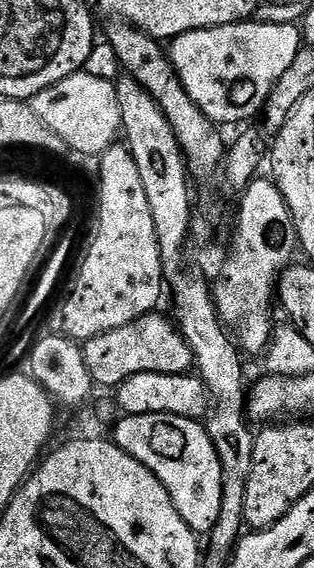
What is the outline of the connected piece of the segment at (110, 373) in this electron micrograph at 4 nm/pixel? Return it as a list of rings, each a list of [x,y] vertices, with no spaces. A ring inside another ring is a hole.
[[[160,312],[148,313],[123,327],[108,329],[84,342],[87,369],[94,386],[118,387],[140,372],[157,372],[163,375],[188,374],[194,368],[193,352],[185,336],[172,320],[160,317]]]

